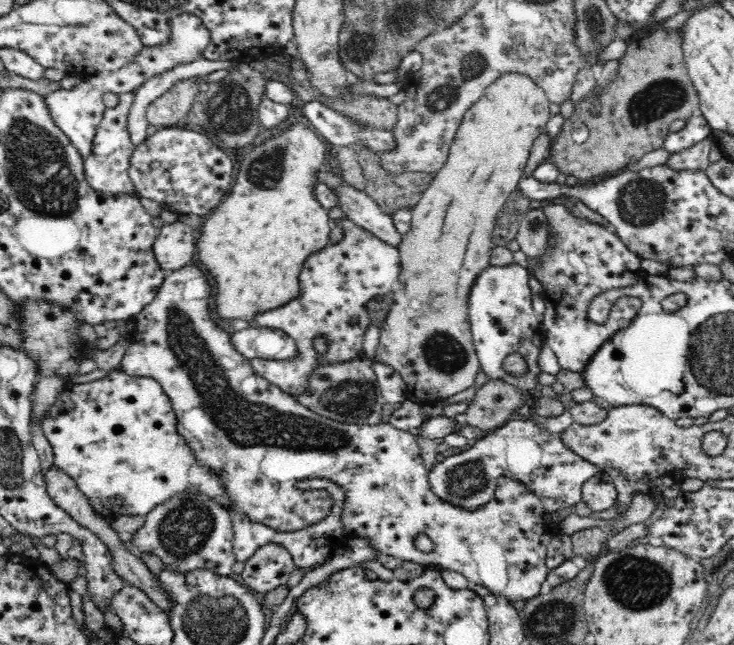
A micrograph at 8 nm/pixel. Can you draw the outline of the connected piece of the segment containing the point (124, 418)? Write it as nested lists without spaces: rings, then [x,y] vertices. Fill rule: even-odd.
[[[118,367],[94,382],[69,383],[46,413],[42,429],[53,448],[53,466],[68,473],[68,476],[76,481],[78,488],[95,508],[95,512],[104,520],[111,521],[122,514],[124,516],[146,516],[158,504],[166,502],[168,498],[172,498],[180,492],[203,492],[212,500],[219,502],[219,505],[231,514],[233,553],[238,562],[246,563],[253,556],[253,552],[258,550],[258,547],[273,542],[285,546],[293,557],[295,569],[302,569],[306,573],[324,565],[327,562],[326,558],[330,558],[334,552],[333,540],[337,536],[344,535],[344,527],[340,525],[340,516],[344,512],[346,493],[344,493],[344,489],[340,488],[340,485],[324,478],[304,479],[295,485],[296,488],[302,490],[324,489],[334,495],[334,507],[330,510],[330,514],[308,529],[280,532],[266,524],[250,521],[250,518],[244,517],[244,512],[236,509],[236,505],[226,495],[224,481],[220,481],[220,477],[216,477],[216,473],[212,473],[208,467],[200,465],[196,461],[196,457],[192,455],[192,447],[180,438],[172,401],[164,392],[162,385],[153,378],[130,376]]]

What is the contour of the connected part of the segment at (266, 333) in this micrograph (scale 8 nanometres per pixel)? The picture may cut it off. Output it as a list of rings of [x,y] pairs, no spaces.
[[[249,327],[230,334],[234,349],[249,360],[292,360],[298,354],[296,342],[282,330]]]

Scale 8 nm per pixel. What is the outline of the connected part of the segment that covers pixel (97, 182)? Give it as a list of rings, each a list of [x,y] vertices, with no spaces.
[[[128,91],[119,95],[119,102],[114,108],[104,110],[103,119],[96,130],[94,142],[92,142],[92,152],[84,157],[84,176],[88,181],[88,186],[94,191],[107,194],[109,196],[123,195],[126,193],[136,193],[133,182],[129,177],[130,157],[133,153],[133,145],[127,138],[127,120],[130,106],[134,104],[134,93]]]

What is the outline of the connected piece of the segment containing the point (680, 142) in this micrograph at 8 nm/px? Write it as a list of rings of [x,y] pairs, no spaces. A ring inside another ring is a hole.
[[[701,112],[686,118],[686,125],[681,130],[671,132],[665,138],[663,147],[670,154],[692,148],[696,143],[710,139],[713,128],[705,120]]]

